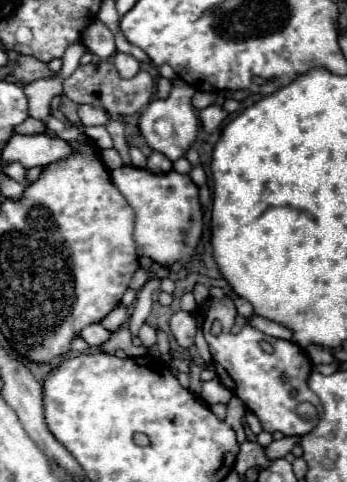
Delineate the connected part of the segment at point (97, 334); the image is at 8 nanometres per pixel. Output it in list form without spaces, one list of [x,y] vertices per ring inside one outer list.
[[[93,323],[93,325],[87,325],[81,333],[79,333],[91,347],[99,347],[99,345],[103,345],[107,339],[109,339],[109,331],[107,329],[103,329],[99,323]]]

